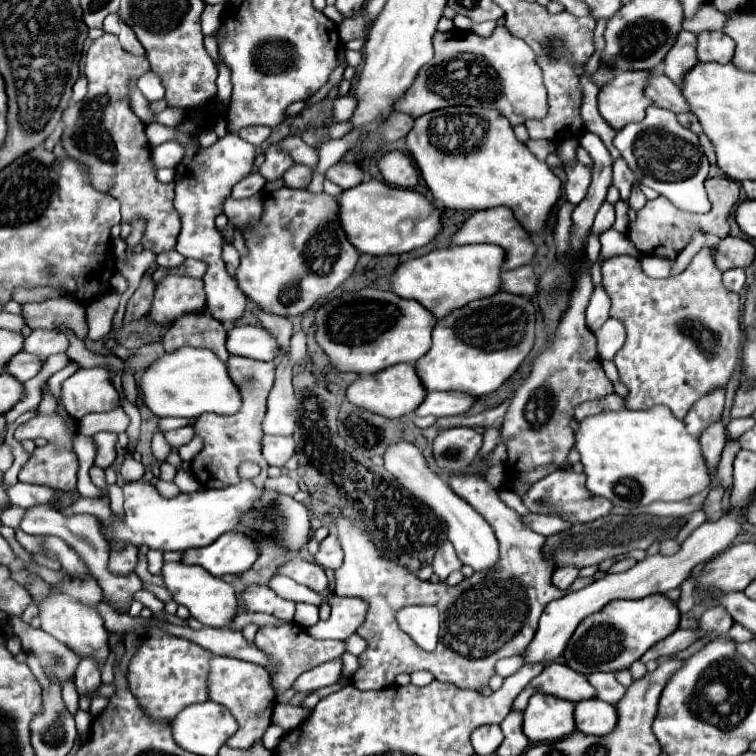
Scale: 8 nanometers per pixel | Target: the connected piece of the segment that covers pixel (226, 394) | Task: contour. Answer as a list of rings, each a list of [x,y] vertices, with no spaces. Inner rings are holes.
[[[180,348],[172,354],[164,354],[144,372],[140,390],[144,394],[144,404],[160,418],[198,418],[206,412],[236,414],[242,406],[240,390],[232,382],[226,364],[206,348]]]

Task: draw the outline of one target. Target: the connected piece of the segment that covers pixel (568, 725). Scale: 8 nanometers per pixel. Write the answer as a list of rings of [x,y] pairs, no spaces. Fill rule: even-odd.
[[[536,694],[524,710],[524,734],[530,742],[554,742],[576,730],[574,702]]]

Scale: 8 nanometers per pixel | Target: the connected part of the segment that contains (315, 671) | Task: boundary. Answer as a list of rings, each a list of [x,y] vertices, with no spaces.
[[[336,658],[332,662],[326,662],[324,666],[316,666],[308,672],[300,674],[300,678],[294,682],[292,688],[296,690],[296,694],[310,694],[320,688],[336,684],[340,674],[342,674],[342,660]]]

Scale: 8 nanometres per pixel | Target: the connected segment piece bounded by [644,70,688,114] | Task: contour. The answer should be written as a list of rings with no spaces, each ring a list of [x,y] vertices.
[[[652,72],[648,76],[648,82],[644,86],[644,94],[656,104],[656,106],[664,106],[666,110],[672,110],[672,112],[688,112],[688,104],[684,102],[684,96],[680,94],[680,88],[670,82],[670,78],[664,74],[664,72],[658,72],[656,74]]]

